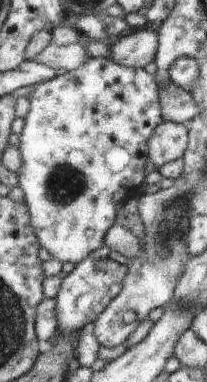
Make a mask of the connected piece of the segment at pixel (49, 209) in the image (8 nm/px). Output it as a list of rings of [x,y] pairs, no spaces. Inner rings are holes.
[[[88,57],[75,70],[33,88],[28,96],[30,111],[17,145],[22,158],[17,185],[24,193],[30,225],[41,247],[60,263],[77,264],[105,244],[105,235],[115,224],[118,203],[144,184],[144,167],[149,159],[147,141],[163,121],[157,83],[144,68],[121,66],[108,57]]]

